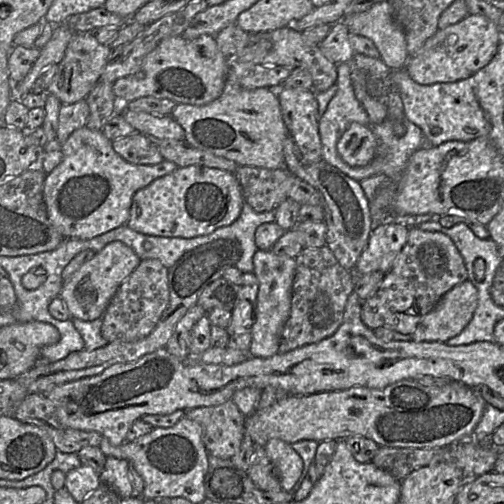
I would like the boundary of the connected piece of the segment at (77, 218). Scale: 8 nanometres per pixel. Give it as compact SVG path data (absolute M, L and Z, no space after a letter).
M86 126L72 132L61 144L60 149L63 158L56 168L46 174L43 199L50 223L65 239L92 239L126 225L129 220L133 195L154 180L178 168L175 163L167 160L154 165L131 164L115 152L112 141L106 138L101 130L91 130Z

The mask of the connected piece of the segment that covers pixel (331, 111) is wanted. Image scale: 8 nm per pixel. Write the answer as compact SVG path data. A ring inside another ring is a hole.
M344 62L337 65L337 81L336 85L338 90L335 96L327 105L324 114L319 118L319 135L322 144L322 159L328 164L338 168L340 171L351 177L352 179L361 182L372 176L364 175L359 172L363 170L353 170L347 163L343 161L339 153L337 152L337 143L343 133L347 130L349 125L353 122L357 122L363 125L369 125L369 116L363 106L359 103L355 97L352 82L351 82L351 62Z

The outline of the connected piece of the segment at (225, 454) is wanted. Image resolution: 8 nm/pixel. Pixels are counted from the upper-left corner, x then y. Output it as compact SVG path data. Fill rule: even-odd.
M232 399L216 406L189 409L185 415L201 425L209 455L229 459L240 449L247 416Z

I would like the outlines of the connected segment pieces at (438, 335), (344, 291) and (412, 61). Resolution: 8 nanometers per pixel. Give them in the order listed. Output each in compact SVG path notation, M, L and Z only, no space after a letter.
M470 280L456 285L422 318L412 340L446 343L469 324L477 305L478 290Z
M326 245L304 248L295 260L296 273L292 285L291 311L282 332L279 353L319 342L333 335L343 321L345 306L353 292L357 276L355 270L342 267Z
M468 15L456 24L438 29L411 56L405 66L409 76L418 84L456 82L470 77L486 66L495 56L502 39L502 29L482 15Z

